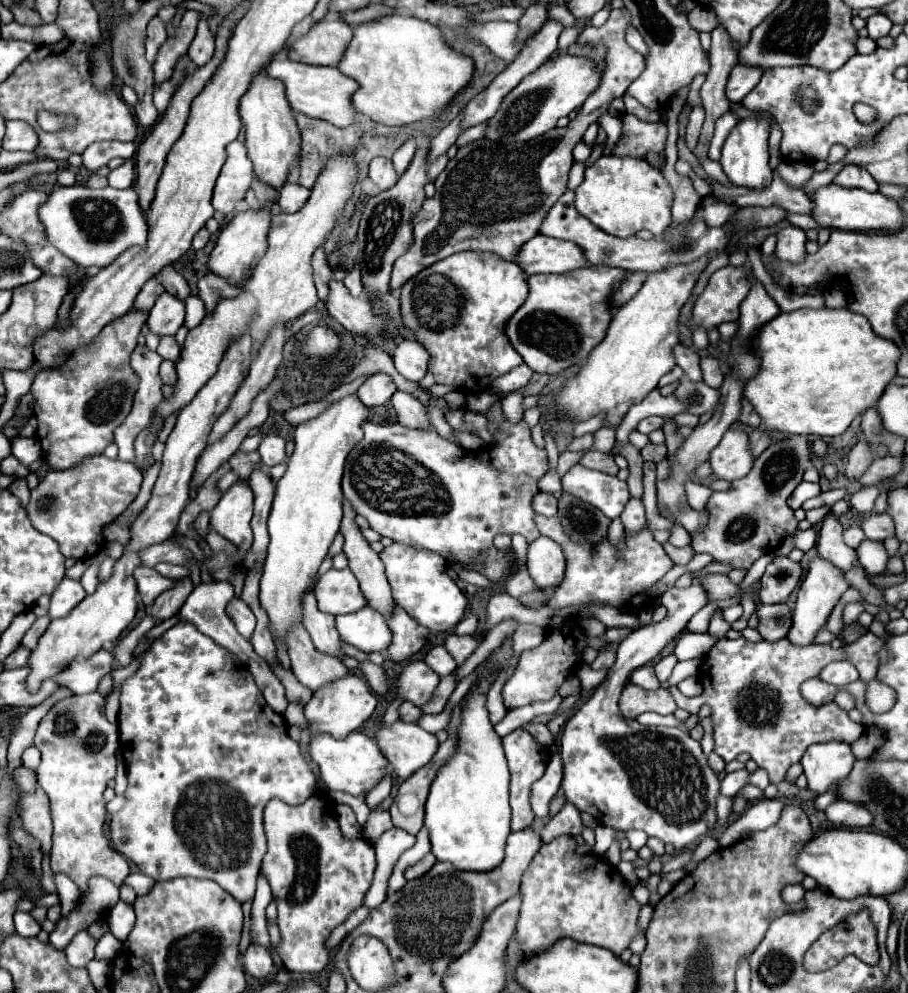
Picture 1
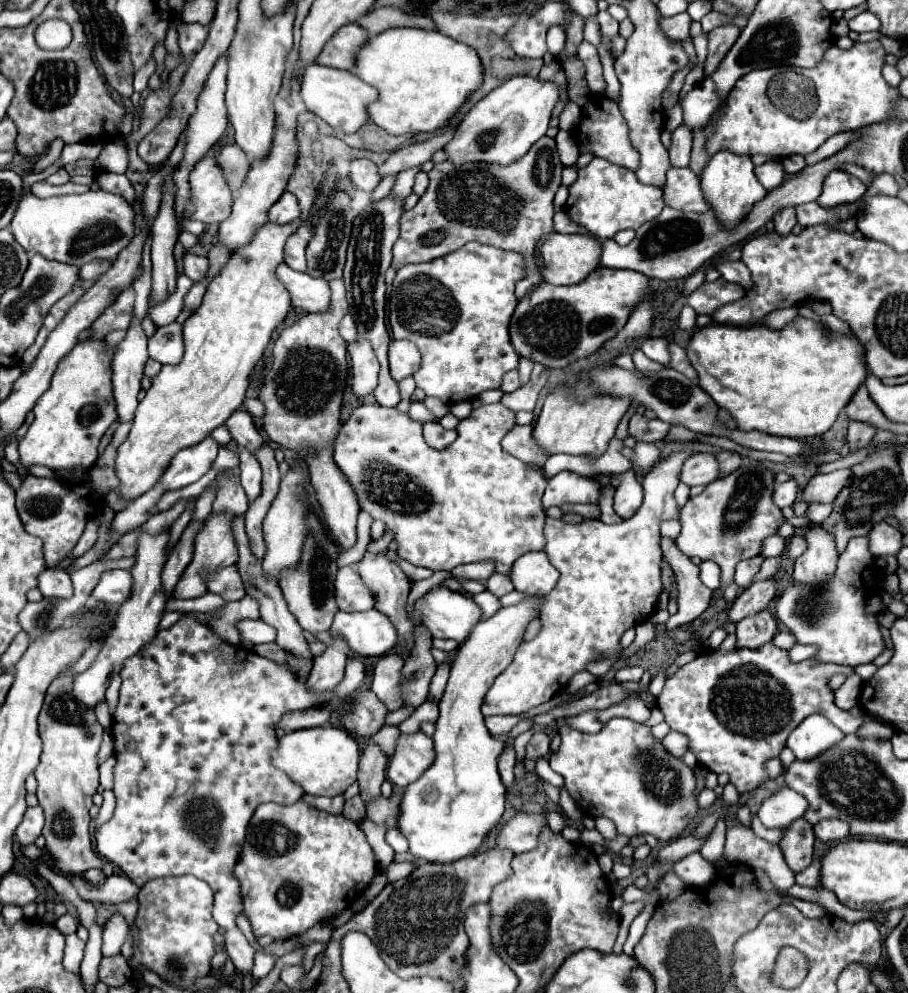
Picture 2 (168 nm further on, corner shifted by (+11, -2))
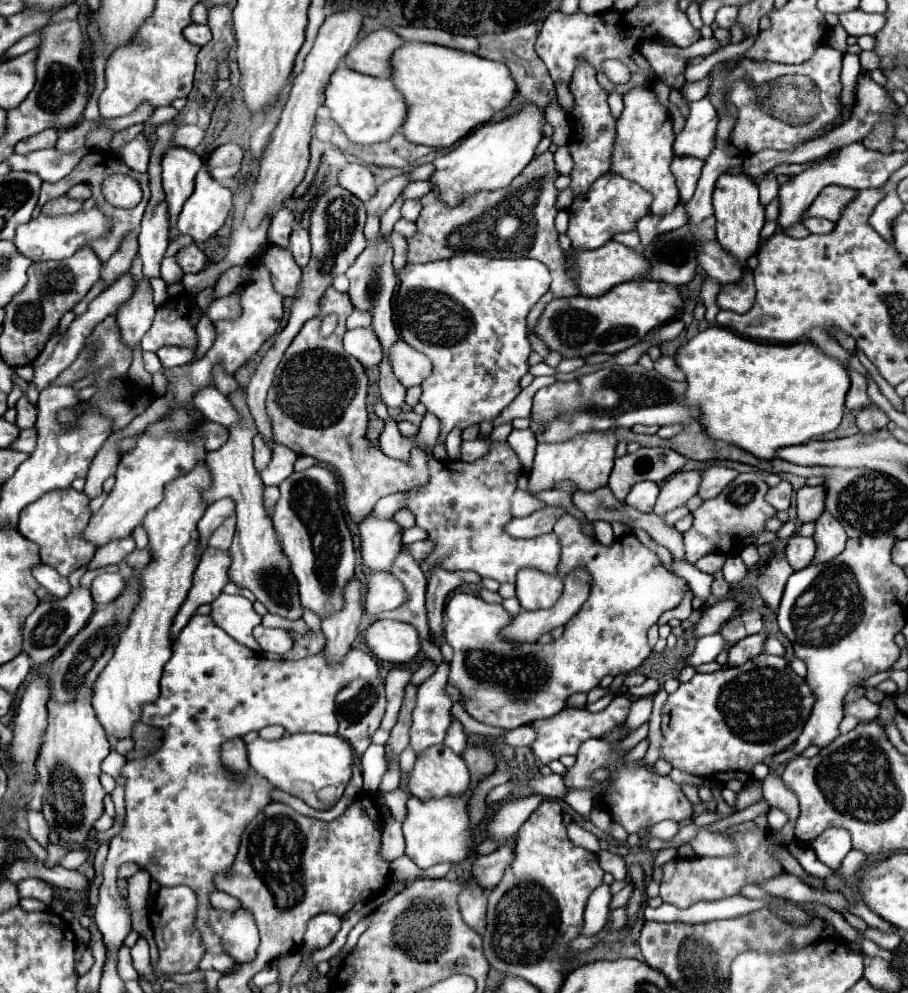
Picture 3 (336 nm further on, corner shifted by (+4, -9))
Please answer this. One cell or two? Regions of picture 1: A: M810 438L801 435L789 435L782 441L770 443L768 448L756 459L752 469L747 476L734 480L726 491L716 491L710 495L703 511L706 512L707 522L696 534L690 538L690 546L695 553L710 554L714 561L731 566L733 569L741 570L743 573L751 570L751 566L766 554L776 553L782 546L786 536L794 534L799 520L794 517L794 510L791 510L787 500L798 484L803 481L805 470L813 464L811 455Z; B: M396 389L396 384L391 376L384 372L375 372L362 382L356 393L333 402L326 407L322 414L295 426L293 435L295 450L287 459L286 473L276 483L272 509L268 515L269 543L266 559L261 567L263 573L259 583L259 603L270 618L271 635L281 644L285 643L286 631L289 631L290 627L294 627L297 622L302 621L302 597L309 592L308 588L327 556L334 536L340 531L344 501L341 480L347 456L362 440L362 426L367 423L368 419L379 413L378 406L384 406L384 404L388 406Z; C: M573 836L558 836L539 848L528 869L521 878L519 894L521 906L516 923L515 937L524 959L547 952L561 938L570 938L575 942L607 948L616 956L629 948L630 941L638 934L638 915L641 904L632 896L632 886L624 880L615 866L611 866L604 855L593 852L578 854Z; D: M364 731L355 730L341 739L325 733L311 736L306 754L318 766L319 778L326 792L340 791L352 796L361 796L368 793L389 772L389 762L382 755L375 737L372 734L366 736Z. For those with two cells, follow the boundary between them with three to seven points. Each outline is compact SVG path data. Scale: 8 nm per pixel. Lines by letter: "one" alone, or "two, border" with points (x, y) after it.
A: one
B: two, border (354, 393), (366, 406), (377, 410)
C: one
D: one

